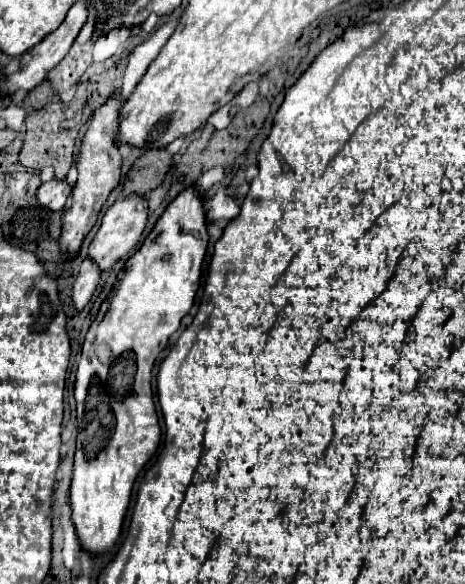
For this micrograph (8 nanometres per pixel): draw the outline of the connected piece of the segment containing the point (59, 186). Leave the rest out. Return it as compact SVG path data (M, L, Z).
M49 180L39 186L37 190L37 202L49 210L63 210L67 206L67 200L71 196L71 184L65 180Z

